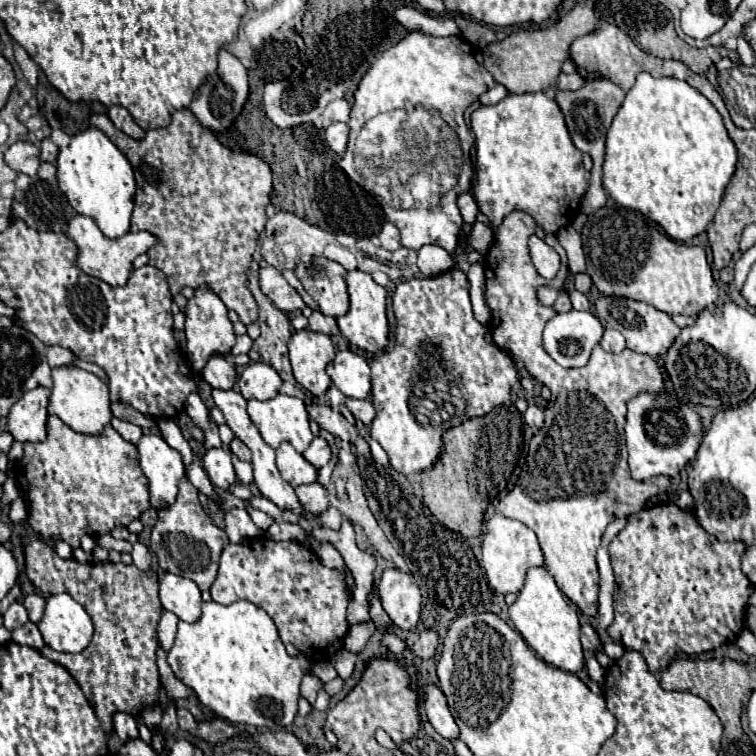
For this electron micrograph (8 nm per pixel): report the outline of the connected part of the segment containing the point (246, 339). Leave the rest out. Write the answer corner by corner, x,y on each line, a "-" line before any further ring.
245,333
245,335
237,335
237,343
235,343
235,347
233,347
233,355
239,355
239,353
249,353
249,349
251,349
251,345
253,345
253,339

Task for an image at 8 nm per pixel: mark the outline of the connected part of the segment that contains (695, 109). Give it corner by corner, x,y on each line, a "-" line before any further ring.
639,73
635,85
627,91
623,105
607,131
605,147
605,193
621,207
641,211
647,219
659,223
669,237
683,243
703,233
713,221
737,165
737,149
713,103
687,81
675,77
653,77
649,73

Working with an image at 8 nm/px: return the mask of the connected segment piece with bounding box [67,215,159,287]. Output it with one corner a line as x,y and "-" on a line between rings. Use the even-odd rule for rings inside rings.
77,215
73,217
73,221
69,221
69,229
67,229
67,235
75,241
77,249
79,249
79,257
77,257
77,265
81,267
81,271
93,275
93,277
99,277
103,279
105,283
117,287
117,285
125,285
131,271
133,271
133,259
141,253
145,253
149,247
157,245
157,237
149,231
139,231
139,233
125,233
123,237
117,237
117,239
109,239
105,237
95,219
93,217
85,217
85,215

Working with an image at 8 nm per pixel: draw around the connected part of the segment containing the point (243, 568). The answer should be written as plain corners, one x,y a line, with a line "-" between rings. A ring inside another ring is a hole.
267,537
245,545
229,545
219,563
219,575
211,585
211,595
217,603
229,605
239,599
247,599
261,607
273,621
283,643
293,643
307,659
331,659
335,651
343,647
343,639
349,631
347,605
351,591
345,583
345,575
339,569
325,567
319,557
297,541
271,541

